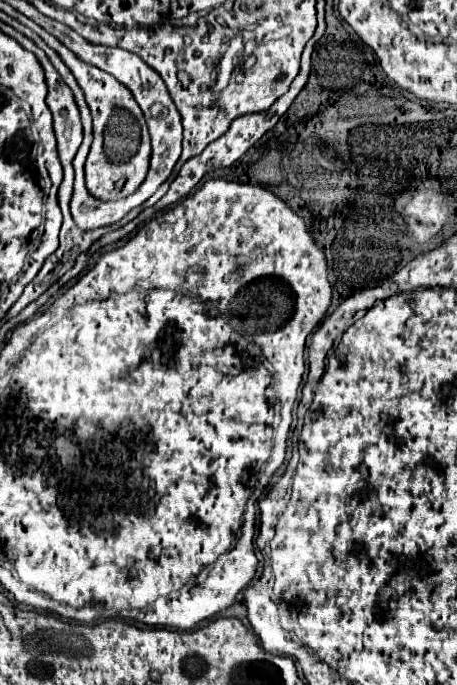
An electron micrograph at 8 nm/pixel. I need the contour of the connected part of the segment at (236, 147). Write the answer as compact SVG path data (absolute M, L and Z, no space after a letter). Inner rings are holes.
M289 90L269 110L237 118L231 128L217 140L217 168L227 168L239 160L267 130L277 124L297 94L299 90Z

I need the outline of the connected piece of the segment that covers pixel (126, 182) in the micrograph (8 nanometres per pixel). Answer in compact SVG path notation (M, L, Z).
M83 60L77 62L77 74L73 74L77 84L85 94L85 102L93 116L93 144L85 164L85 178L89 182L109 182L109 186L101 186L101 194L93 194L99 200L119 200L133 194L145 174L149 170L149 130L145 124L145 116L137 106L133 94L117 82L111 74L85 64Z

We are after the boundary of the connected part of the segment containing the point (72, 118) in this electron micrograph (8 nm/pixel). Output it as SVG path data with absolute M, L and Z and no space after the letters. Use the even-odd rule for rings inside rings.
M69 86L49 88L47 106L53 114L53 130L55 130L55 138L57 138L57 150L59 150L59 158L61 158L63 172L65 172L63 182L59 186L59 206L63 210L63 216L67 216L67 214L71 214L69 200L73 194L73 164L71 162L77 154L77 148L81 146L83 128L81 128L79 110L75 106Z

